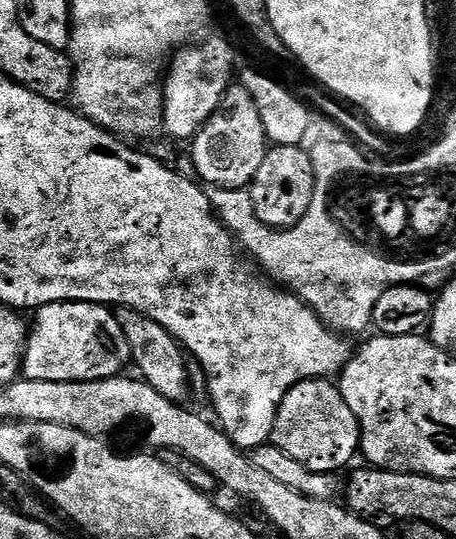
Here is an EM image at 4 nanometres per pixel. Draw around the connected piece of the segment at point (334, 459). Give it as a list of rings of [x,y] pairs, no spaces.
[[[309,378],[284,396],[274,417],[270,442],[280,448],[280,452],[292,456],[292,460],[300,460],[300,464],[314,474],[338,474],[351,465],[349,462],[354,457],[359,457],[362,433],[337,385],[325,378]]]

